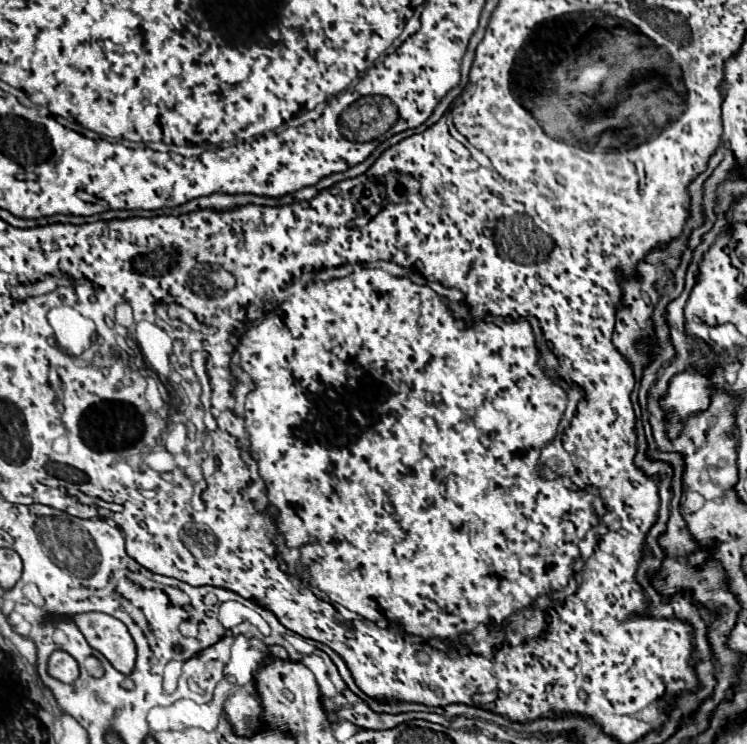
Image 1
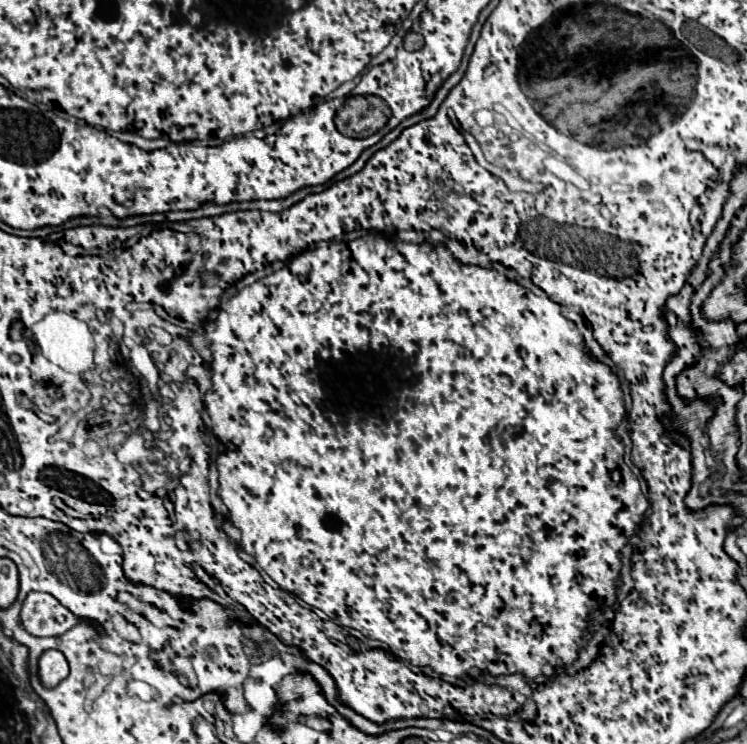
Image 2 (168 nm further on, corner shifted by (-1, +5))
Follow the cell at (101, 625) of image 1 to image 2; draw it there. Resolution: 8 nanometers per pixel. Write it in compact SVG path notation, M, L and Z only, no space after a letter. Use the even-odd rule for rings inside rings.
M31 591L23 601L21 623L35 637L59 637L79 623L79 619L53 595Z

